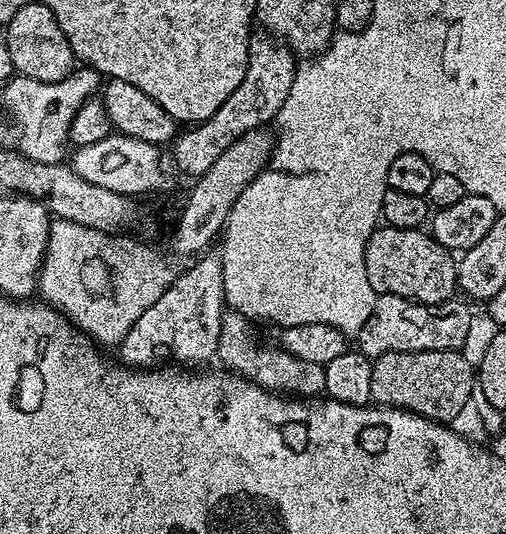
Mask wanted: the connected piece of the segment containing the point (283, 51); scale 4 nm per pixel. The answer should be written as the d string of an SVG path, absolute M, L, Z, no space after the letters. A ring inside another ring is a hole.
M268 33L260 34L254 34L250 38L247 73L243 73L239 89L235 89L235 93L231 93L231 97L227 97L227 101L219 105L219 109L209 120L182 130L173 140L173 159L183 174L196 177L207 173L207 169L211 169L211 165L215 165L223 151L239 141L239 137L272 124L279 109L283 109L283 101L287 101L287 93L291 93L298 60L284 43Z

